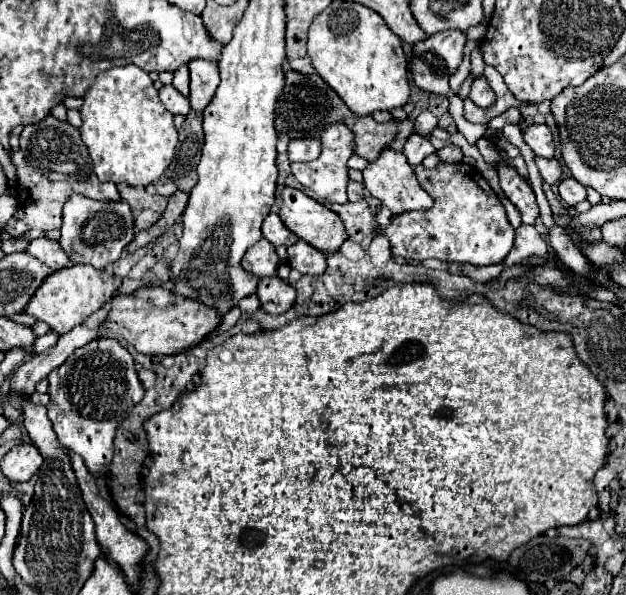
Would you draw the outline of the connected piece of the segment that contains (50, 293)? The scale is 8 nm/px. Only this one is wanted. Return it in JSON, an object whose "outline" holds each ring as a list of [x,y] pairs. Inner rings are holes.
{"outline":[[[70,265],[62,271],[56,271],[46,277],[44,285],[30,299],[26,313],[36,317],[38,321],[48,323],[52,331],[62,335],[62,333],[68,333],[74,325],[80,325],[94,311],[104,307],[104,303],[112,299],[112,295],[120,287],[120,283],[122,283],[122,279],[118,279],[118,277],[114,279],[104,269],[98,271],[92,265]]]}

